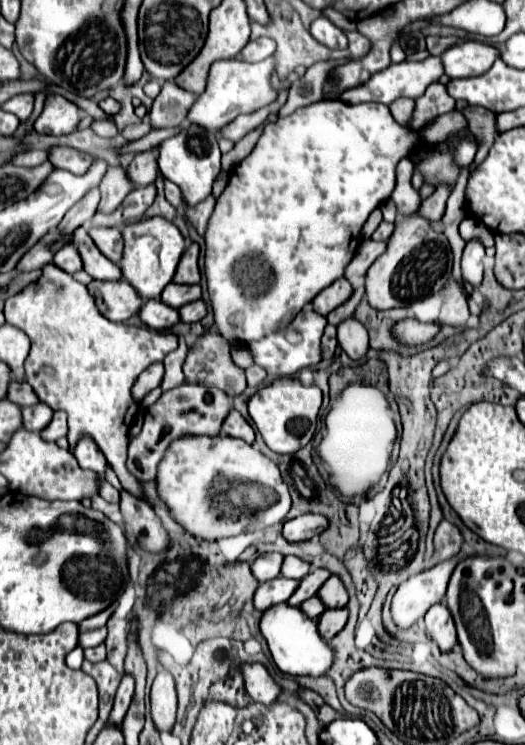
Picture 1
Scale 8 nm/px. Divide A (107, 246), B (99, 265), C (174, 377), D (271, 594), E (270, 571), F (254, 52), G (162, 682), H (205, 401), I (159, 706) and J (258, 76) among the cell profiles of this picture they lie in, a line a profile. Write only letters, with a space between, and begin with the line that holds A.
A
B
C
D
E
F
G I
H
J

